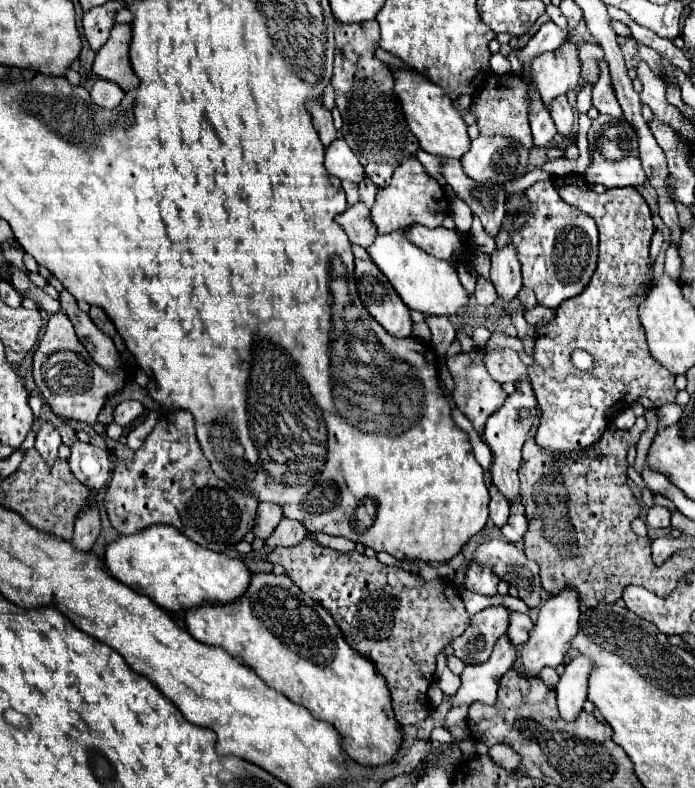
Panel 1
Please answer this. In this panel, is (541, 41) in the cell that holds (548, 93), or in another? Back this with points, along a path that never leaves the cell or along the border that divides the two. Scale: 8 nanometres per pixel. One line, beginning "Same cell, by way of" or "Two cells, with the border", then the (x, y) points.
Two cells, with the border (528, 82), (528, 64), (532, 61), (532, 58), (543, 53), (556, 51), (566, 42), (570, 42)

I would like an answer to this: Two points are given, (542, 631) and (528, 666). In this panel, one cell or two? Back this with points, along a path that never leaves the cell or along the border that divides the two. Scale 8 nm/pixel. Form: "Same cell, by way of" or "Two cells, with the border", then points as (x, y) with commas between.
Same cell, by way of (528, 652)

